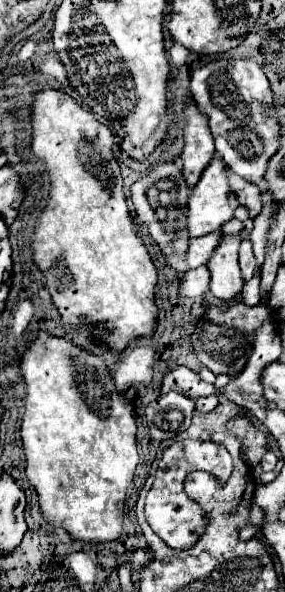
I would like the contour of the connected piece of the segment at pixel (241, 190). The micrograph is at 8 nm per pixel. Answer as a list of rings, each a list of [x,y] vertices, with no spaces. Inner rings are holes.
[[[228,169],[230,173],[230,185],[232,189],[236,191],[238,199],[240,199],[240,205],[244,205],[248,209],[248,217],[250,219],[256,219],[262,211],[262,199],[260,199],[260,189],[248,181],[244,181],[242,177],[238,177],[232,169]]]

